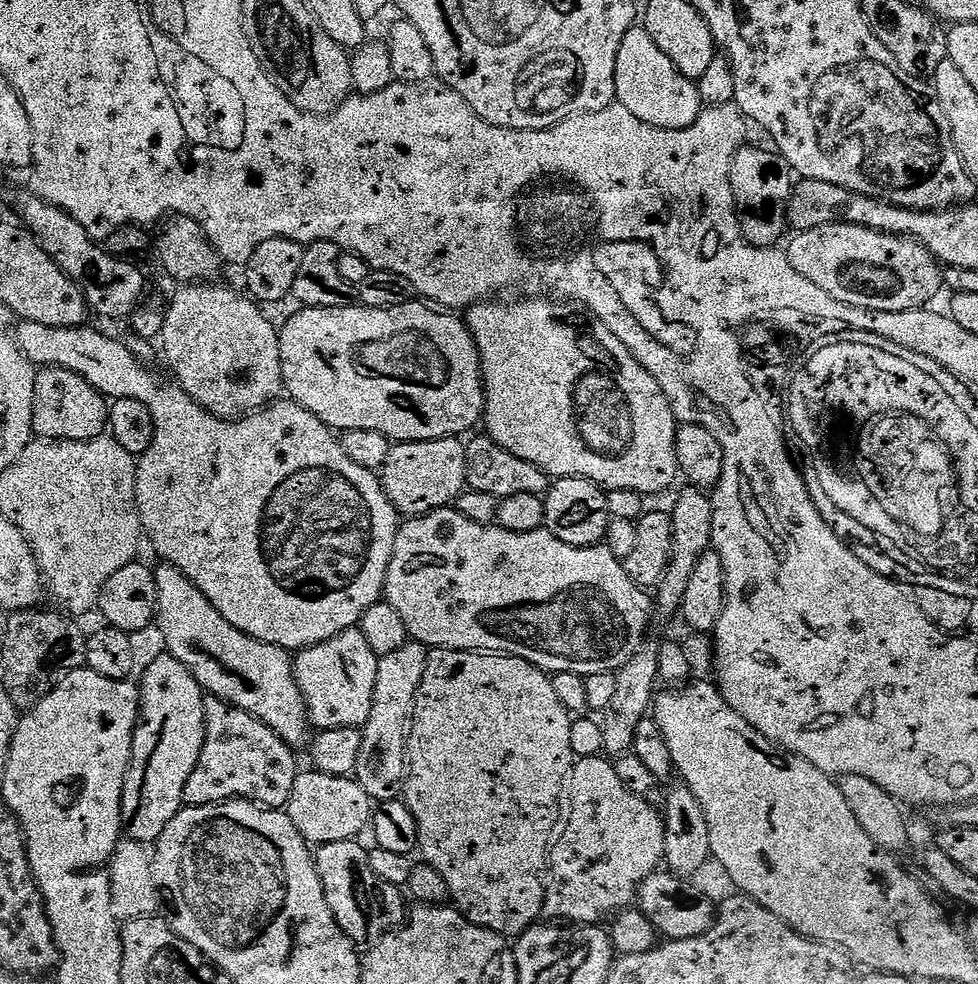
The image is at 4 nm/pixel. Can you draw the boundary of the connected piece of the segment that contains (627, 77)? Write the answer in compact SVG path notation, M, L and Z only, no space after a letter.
M633 26L622 38L622 46L618 50L618 62L616 63L616 98L619 104L626 106L634 118L642 118L644 124L658 126L659 128L669 128L678 130L679 128L689 128L693 122L699 118L702 111L702 103L697 85L693 81L687 80L681 72L658 50L654 38L643 26Z

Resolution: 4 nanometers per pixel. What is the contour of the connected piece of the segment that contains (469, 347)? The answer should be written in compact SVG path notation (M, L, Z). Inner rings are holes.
M413 302L394 306L393 308L366 308L353 306L350 308L305 308L301 307L288 321L280 333L280 361L287 395L295 400L310 414L318 417L326 427L343 434L350 430L378 430L378 434L386 434L393 442L411 442L413 440L447 440L463 437L463 432L471 433L475 424L481 423L484 415L484 375L480 369L480 352L476 348L474 338L468 333L467 323L460 320L459 315L448 310L441 310L428 302Z

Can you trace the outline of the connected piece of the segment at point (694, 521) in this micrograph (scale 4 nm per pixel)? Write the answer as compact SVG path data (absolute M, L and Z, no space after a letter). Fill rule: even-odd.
M686 486L677 496L671 511L671 526L674 533L671 561L668 563L666 574L654 590L654 608L657 615L664 618L676 616L685 598L687 583L694 572L694 566L702 554L711 549L715 537L715 505L713 499L703 490L695 486Z

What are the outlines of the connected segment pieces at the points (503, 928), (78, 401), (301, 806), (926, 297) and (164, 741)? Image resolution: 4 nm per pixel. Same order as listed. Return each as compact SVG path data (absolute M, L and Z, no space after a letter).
M434 648L429 651L426 674L422 674L422 686L418 686L416 695L412 728L408 731L408 778L404 782L402 799L418 822L419 855L424 855L421 856L423 863L434 866L434 870L446 878L451 903L471 924L482 926L505 938L520 937L541 919L544 911L548 853L558 828L558 809L574 763L570 746L572 721L573 717L564 709L562 702L558 702L558 694L554 694L549 673L535 668L522 658L507 654L462 652L455 648Z
M43 368L36 373L32 430L39 439L93 440L107 431L109 405L107 399L80 375L61 368Z
M301 771L297 775L294 790L290 790L286 805L288 816L294 826L298 826L298 834L302 834L302 838L312 846L356 840L359 832L369 827L374 811L374 802L368 797L366 790L362 790L355 778L307 771Z
M827 224L826 226L818 226L814 230L806 230L805 232L797 232L791 237L793 240L787 241L786 255L790 266L794 266L794 270L798 274L802 274L802 278L810 278L810 282L814 282L814 286L818 286L822 290L826 290L826 294L830 294L834 298L838 298L838 302L849 304L850 306L858 306L866 310L910 310L911 308L923 308L931 305L931 300L939 294L940 288L942 292L942 268L938 261L935 260L927 252L917 240L910 240L907 236L891 236L885 232L875 232L869 228L863 228L857 224Z
M161 654L148 664L144 677L138 680L140 690L140 719L132 736L132 761L128 763L128 776L124 780L124 793L120 803L120 823L125 837L145 846L155 845L162 830L185 807L184 791L204 745L204 697L206 695L190 670L178 658Z

